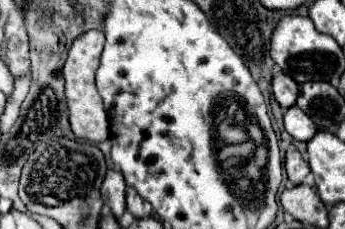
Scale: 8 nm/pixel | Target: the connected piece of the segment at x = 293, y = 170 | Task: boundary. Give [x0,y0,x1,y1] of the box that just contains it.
[284,144,310,184]

